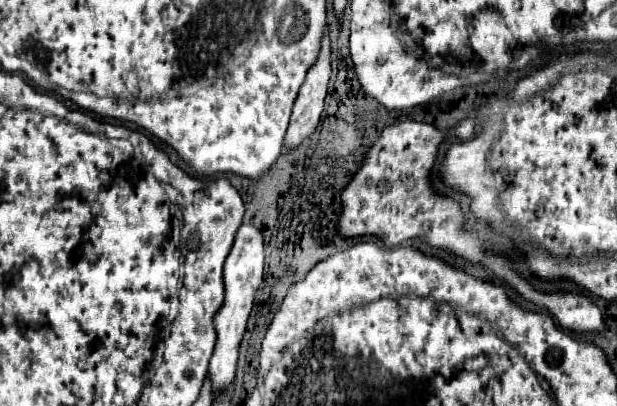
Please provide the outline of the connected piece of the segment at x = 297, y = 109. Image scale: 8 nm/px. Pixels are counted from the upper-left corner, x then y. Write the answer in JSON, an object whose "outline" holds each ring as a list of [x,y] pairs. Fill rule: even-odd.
{"outline":[[[324,33],[318,61],[306,75],[306,81],[300,87],[298,99],[292,109],[290,125],[284,137],[286,149],[298,149],[298,145],[302,145],[316,131],[328,89],[328,79],[330,79],[330,43]]]}

